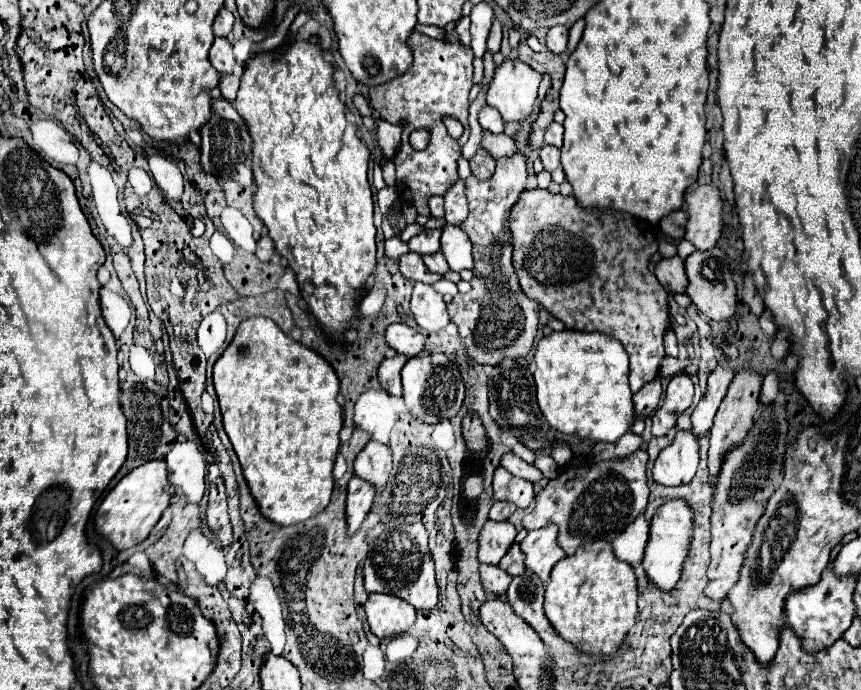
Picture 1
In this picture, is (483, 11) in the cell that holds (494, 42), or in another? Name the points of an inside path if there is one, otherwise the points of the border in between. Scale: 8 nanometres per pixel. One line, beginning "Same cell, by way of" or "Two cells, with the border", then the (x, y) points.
Two cells, with the border (488, 51), (487, 40), (490, 34), (492, 23), (494, 22), (494, 19), (496, 17)

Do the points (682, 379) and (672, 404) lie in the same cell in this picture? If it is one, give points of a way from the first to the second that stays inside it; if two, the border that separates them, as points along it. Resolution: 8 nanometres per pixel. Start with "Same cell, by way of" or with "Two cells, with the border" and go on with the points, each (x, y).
Same cell, by way of (680, 391)

